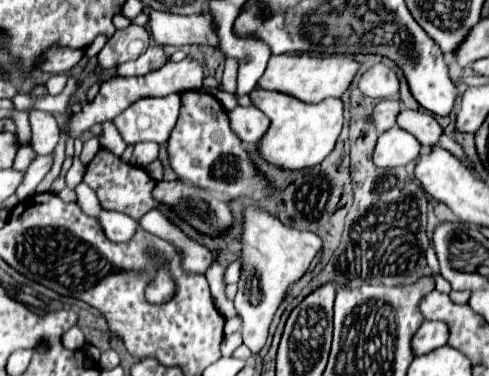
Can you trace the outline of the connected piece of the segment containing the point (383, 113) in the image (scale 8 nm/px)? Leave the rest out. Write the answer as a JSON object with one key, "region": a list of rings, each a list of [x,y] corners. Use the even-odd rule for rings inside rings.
{"region":[[[381,100],[381,102],[377,102],[377,106],[373,108],[371,118],[373,118],[373,124],[375,124],[375,128],[377,128],[379,134],[395,126],[397,112],[401,110],[401,106],[403,104],[397,102],[397,100]]]}

